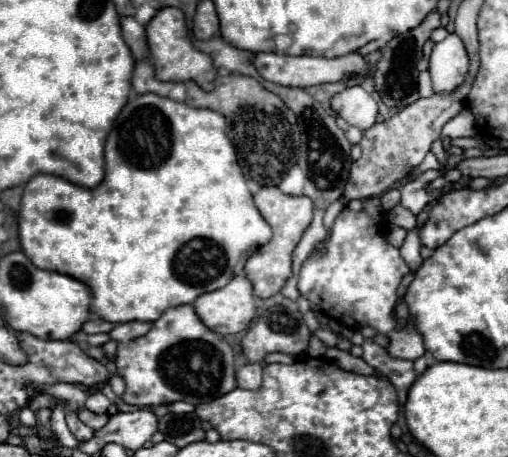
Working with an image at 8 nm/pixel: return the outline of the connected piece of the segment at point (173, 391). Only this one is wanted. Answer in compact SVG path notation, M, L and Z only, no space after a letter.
M192 305L166 309L144 337L118 343L116 367L126 383L122 401L136 407L158 407L174 401L200 405L236 387L232 347L220 333L214 333L200 321Z

